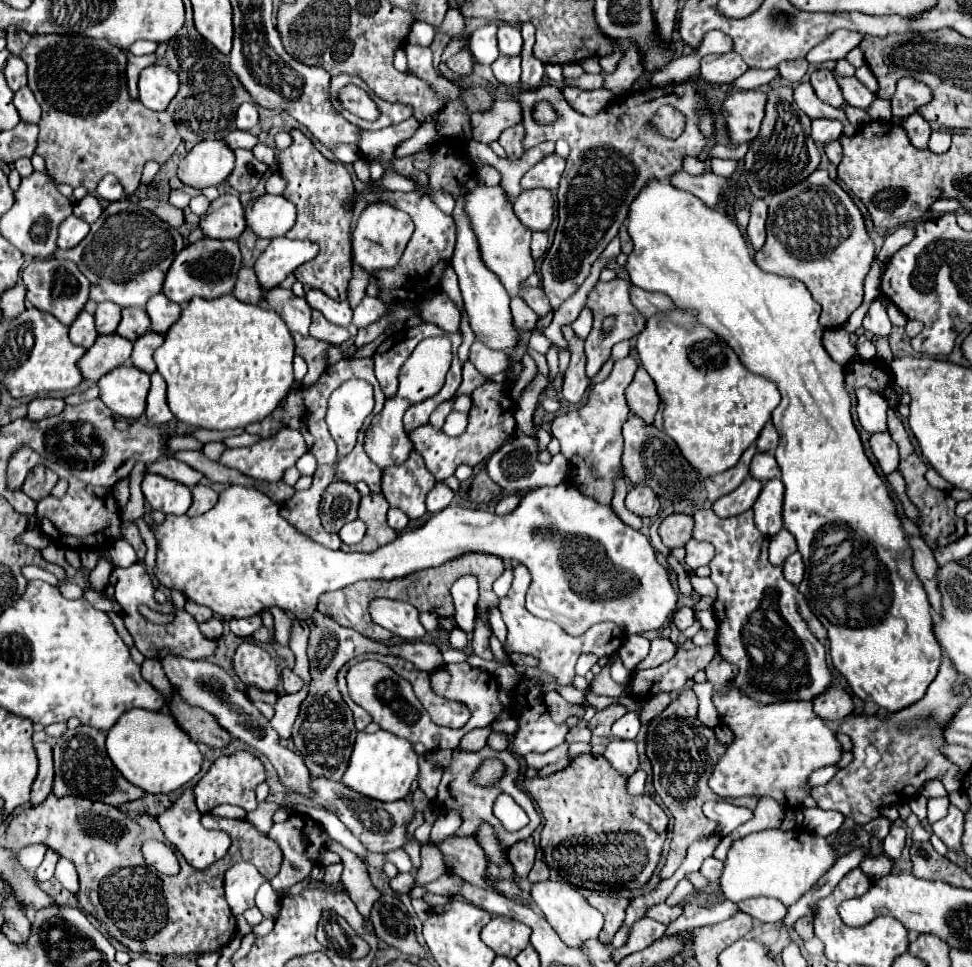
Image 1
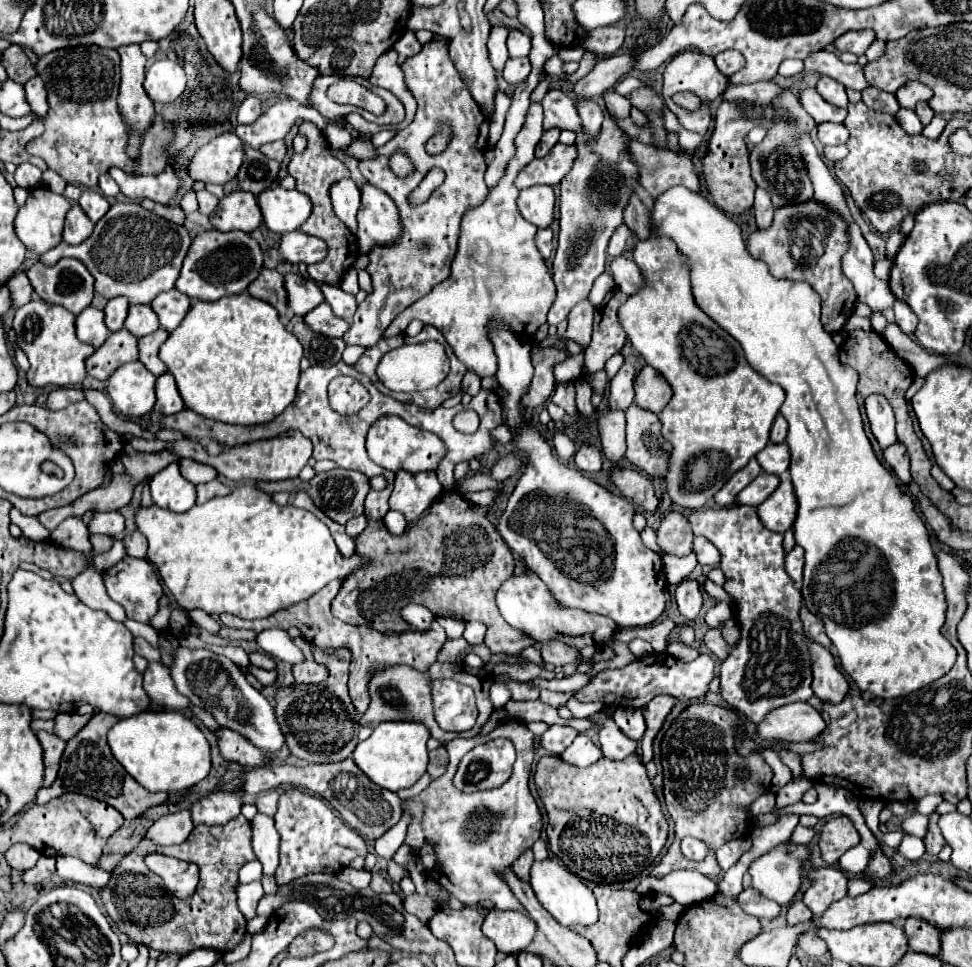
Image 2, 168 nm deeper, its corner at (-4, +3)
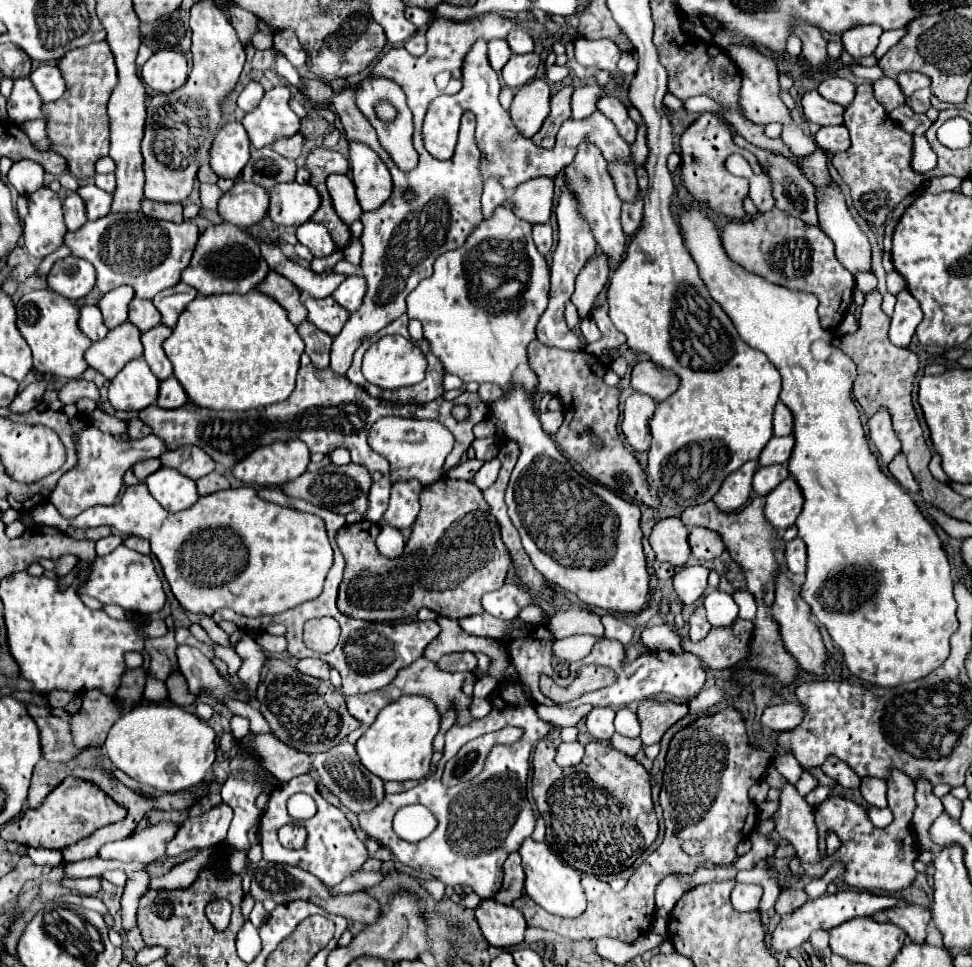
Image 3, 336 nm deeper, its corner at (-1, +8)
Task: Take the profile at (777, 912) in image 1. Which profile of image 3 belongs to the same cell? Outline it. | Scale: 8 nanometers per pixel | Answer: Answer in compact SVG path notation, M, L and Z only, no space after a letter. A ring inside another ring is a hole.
M737 883L731 891L731 903L737 911L757 911L757 905L761 901L761 887L759 885L743 885Z

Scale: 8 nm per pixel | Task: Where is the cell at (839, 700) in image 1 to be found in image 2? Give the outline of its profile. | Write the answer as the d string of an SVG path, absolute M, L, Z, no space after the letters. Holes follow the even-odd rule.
M808 642L808 652L812 658L812 690L822 702L840 702L850 686L846 676L838 670L834 656L820 644Z

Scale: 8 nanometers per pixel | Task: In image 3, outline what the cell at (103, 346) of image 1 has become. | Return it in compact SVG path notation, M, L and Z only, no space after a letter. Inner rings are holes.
M125 321L111 329L105 339L93 343L85 353L85 361L107 379L113 379L129 361L141 357L143 345L139 337L139 329Z

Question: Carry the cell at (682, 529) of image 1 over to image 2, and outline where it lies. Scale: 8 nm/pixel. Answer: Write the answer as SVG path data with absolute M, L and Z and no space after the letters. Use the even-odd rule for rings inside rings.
M670 512L662 518L658 530L658 546L664 554L672 556L688 556L692 552L692 528L688 526L688 518L680 512Z

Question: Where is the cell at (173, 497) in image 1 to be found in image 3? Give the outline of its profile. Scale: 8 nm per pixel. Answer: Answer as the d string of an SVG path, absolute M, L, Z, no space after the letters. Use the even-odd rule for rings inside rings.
M173 467L157 469L155 473L151 473L145 479L145 485L149 487L149 493L167 511L183 511L183 509L191 507L199 499L195 481L181 475Z

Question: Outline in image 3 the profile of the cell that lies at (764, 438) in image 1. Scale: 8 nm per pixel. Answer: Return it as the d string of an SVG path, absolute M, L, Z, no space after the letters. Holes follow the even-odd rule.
M779 401L775 407L775 417L773 417L773 433L777 437L783 437L783 435L791 435L791 429L793 429L791 411Z

